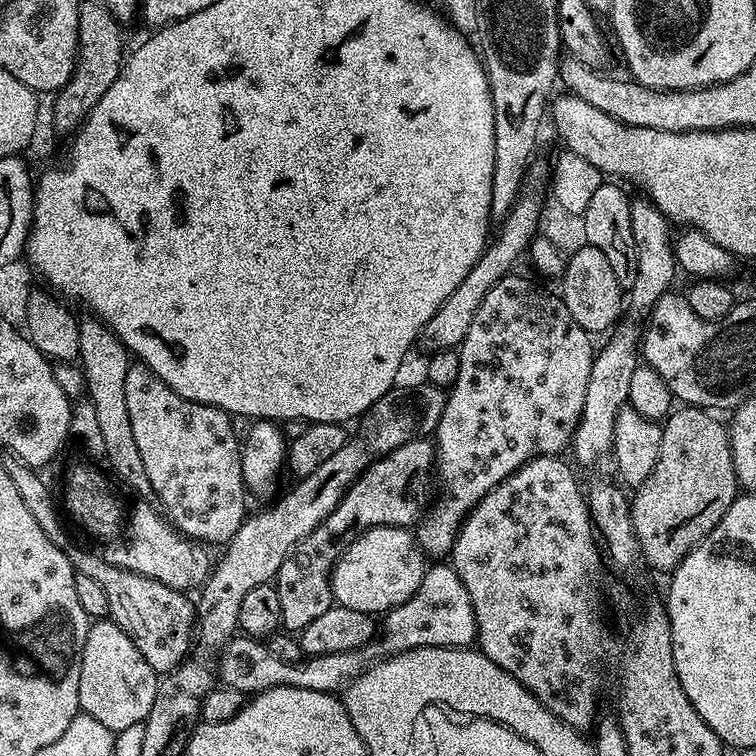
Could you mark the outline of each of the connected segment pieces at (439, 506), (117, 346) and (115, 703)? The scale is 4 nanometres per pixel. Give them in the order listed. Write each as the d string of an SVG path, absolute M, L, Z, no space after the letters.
M509 274L503 276L494 286L490 286L490 294L482 298L482 306L478 306L478 314L474 314L474 322L470 322L470 330L466 330L466 338L459 346L460 365L458 366L458 378L452 384L448 392L446 410L442 410L442 418L438 422L434 433L434 443L436 445L436 467L435 475L438 477L438 484L444 487L444 493L440 497L431 501L430 507L420 517L414 528L416 543L420 545L420 551L432 558L444 558L452 551L452 544L456 541L456 535L460 533L460 526L464 519L468 517L473 506L477 504L494 486L498 486L510 474L514 474L523 464L530 462L535 456L554 456L564 451L571 445L572 436L576 433L576 427L582 414L582 405L586 402L586 382L590 382L590 366L594 355L593 337L578 322L574 322L574 317L570 310L566 310L566 302L563 295L547 292L544 288L539 288L532 280L527 280L524 276Z
M99 318L81 319L80 326L80 359L78 365L84 372L85 386L87 388L86 400L93 404L95 417L99 421L100 433L105 446L104 460L112 467L111 475L117 481L121 480L128 488L133 488L135 495L140 498L148 498L153 495L150 486L150 478L146 478L146 466L142 466L142 454L134 443L134 429L130 427L130 410L126 410L126 374L130 363L130 353L126 345L109 330L108 325Z
M105 618L95 621L86 634L86 646L82 650L82 666L80 667L80 681L78 682L78 702L83 715L102 722L112 733L126 730L135 724L143 724L150 714L150 706L154 706L158 673L138 654L138 646L130 642L125 632L112 621Z

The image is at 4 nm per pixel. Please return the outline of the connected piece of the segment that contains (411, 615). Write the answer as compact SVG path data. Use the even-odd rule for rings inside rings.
M436 562L427 569L418 590L402 606L392 608L383 617L382 635L368 645L366 651L339 652L325 656L309 656L298 662L282 662L269 650L267 643L243 634L229 640L218 657L218 676L227 687L245 694L265 692L274 686L298 686L306 690L339 693L369 667L368 654L380 658L409 652L415 648L467 648L476 640L476 615L470 594L448 562Z

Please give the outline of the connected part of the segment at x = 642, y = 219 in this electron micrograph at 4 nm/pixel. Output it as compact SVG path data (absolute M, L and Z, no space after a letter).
M647 198L632 200L630 210L630 231L634 233L634 254L638 262L638 274L634 278L634 286L627 289L626 304L632 307L636 316L643 317L652 311L652 307L673 287L676 276L678 277L678 265L674 249L673 237L669 236L670 222L654 206L654 202Z

